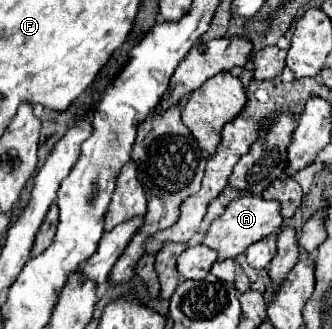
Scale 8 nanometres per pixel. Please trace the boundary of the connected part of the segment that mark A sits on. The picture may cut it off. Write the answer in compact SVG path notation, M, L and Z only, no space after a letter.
M243 195L243 197L235 199L235 201L231 201L227 205L225 213L211 223L211 227L209 227L209 231L207 231L205 239L203 239L203 245L215 249L217 255L219 255L217 257L219 261L237 257L241 253L245 253L249 245L253 245L253 243L269 237L269 235L277 235L283 229L285 219L283 219L279 209L281 207L275 201L267 201L267 199L255 197L255 195Z

